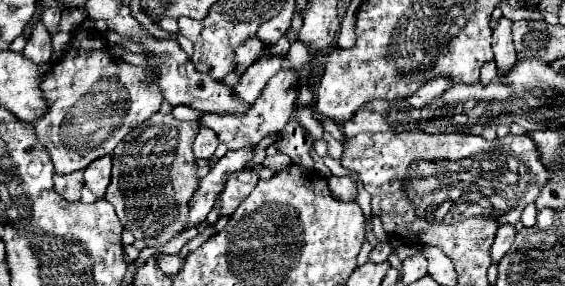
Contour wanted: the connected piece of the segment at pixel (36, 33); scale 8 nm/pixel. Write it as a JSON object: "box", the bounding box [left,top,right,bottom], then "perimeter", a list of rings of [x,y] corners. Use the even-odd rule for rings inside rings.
{"box":[23,22,53,78],"perimeter":[[[37,22],[33,26],[33,34],[23,50],[23,56],[29,58],[31,62],[35,62],[35,66],[39,66],[39,74],[41,78],[45,78],[47,70],[49,70],[49,60],[51,60],[53,48],[51,48],[51,36],[47,32],[47,28],[43,26],[43,22]]]}

